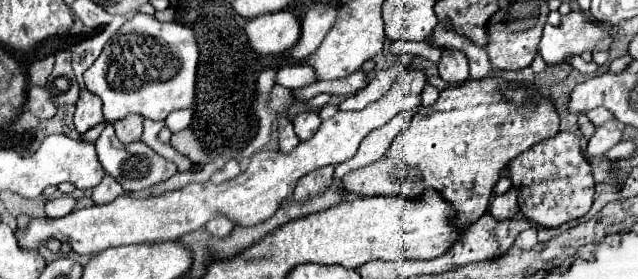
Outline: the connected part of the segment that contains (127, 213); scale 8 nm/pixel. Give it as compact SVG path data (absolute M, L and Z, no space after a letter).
M416 58L410 60L408 70L394 80L390 92L376 100L374 104L368 104L364 110L358 112L342 112L338 110L332 118L324 120L318 128L318 132L306 140L300 142L292 152L256 152L250 158L248 168L222 184L200 182L200 184L188 184L182 190L166 192L154 198L134 200L128 196L118 196L114 202L104 206L90 206L82 210L72 210L64 218L48 220L48 218L34 218L30 220L26 232L18 232L18 244L28 250L38 250L46 244L46 238L54 236L60 242L68 242L76 254L98 254L112 246L126 246L126 244L140 244L140 242L158 242L158 240L176 240L182 234L194 232L202 228L208 220L222 214L236 226L254 226L270 216L286 202L298 180L306 176L312 170L318 170L328 164L342 164L350 160L360 142L378 126L384 126L392 116L398 112L408 112L420 108L420 94L424 86L428 84L426 72L420 64L414 64Z

